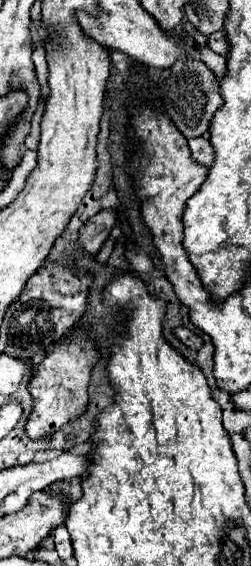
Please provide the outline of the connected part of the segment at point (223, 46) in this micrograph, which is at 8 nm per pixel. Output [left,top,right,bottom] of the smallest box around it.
[208,31,228,55]

